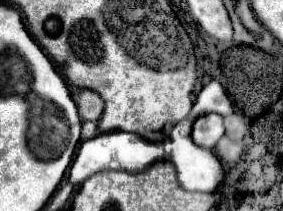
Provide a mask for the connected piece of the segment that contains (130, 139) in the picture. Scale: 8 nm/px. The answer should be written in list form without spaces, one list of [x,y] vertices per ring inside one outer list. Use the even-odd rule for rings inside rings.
[[[121,131],[101,133],[101,135],[93,137],[93,139],[89,139],[81,145],[81,149],[77,153],[77,159],[69,169],[69,181],[73,185],[79,185],[87,179],[87,175],[107,171],[107,169],[119,169],[119,171],[127,171],[127,173],[141,173],[149,165],[153,165],[155,161],[161,161],[161,159],[163,159],[161,143],[145,141],[135,133],[121,133]]]

